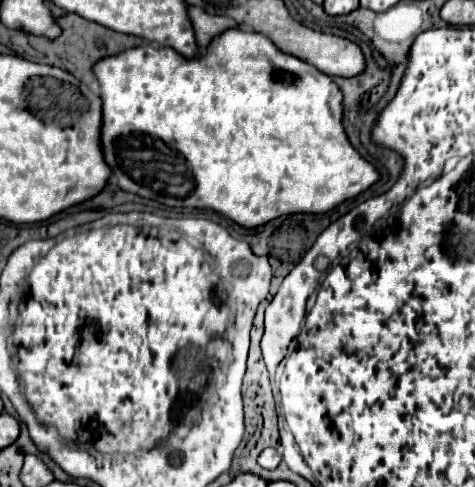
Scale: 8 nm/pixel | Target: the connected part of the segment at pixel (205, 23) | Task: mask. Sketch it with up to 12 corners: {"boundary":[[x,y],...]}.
{"boundary":[[190,6],[196,42],[202,52],[214,36],[238,26],[226,16],[210,16]]}

